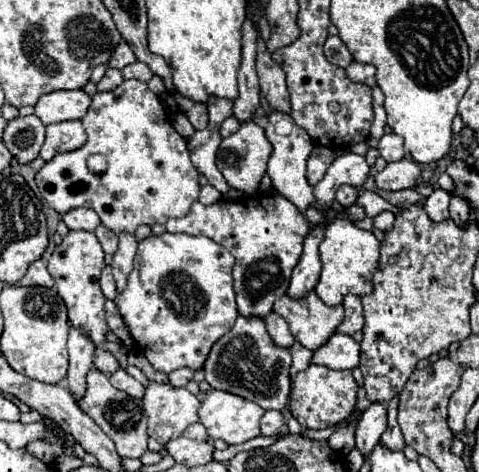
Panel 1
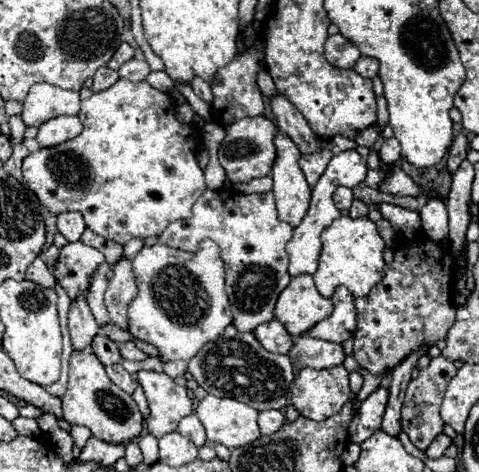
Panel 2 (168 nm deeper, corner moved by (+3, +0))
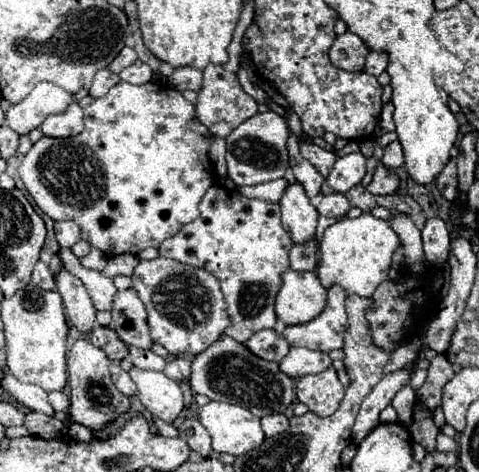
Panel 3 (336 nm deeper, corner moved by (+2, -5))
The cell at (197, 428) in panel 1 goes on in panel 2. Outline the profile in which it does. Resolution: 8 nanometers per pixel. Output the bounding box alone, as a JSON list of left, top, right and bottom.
[178,413,206,447]

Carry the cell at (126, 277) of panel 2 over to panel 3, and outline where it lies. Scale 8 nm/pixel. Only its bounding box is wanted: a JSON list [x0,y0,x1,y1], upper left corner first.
[111,288,153,348]

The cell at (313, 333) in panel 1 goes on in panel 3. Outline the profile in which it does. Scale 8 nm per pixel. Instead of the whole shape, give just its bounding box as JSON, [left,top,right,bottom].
[275,270,327,326]

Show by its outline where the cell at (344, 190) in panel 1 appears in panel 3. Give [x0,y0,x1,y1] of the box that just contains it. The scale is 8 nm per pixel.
[317,194,351,218]

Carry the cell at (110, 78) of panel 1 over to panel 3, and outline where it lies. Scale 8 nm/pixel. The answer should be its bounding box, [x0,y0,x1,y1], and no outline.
[89,70,119,98]

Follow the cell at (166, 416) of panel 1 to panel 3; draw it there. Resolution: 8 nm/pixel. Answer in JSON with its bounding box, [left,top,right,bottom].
[131,368,183,424]

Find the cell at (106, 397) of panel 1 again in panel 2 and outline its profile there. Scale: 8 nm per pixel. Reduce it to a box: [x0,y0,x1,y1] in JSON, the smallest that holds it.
[62,349,142,443]

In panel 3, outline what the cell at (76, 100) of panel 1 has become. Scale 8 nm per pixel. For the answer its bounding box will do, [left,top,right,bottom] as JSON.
[7,82,75,134]

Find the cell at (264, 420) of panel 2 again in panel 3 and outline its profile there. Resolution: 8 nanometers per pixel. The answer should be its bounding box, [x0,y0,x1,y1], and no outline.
[261,414,289,436]

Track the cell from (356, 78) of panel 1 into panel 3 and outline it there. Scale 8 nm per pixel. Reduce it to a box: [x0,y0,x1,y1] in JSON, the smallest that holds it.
[365,52,387,76]

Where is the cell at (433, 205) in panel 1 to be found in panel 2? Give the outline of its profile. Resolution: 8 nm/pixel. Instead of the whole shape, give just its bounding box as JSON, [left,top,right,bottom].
[420,199,448,243]

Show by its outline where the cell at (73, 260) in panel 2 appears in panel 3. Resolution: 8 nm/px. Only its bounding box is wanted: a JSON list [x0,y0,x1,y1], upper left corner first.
[81,250,107,270]

